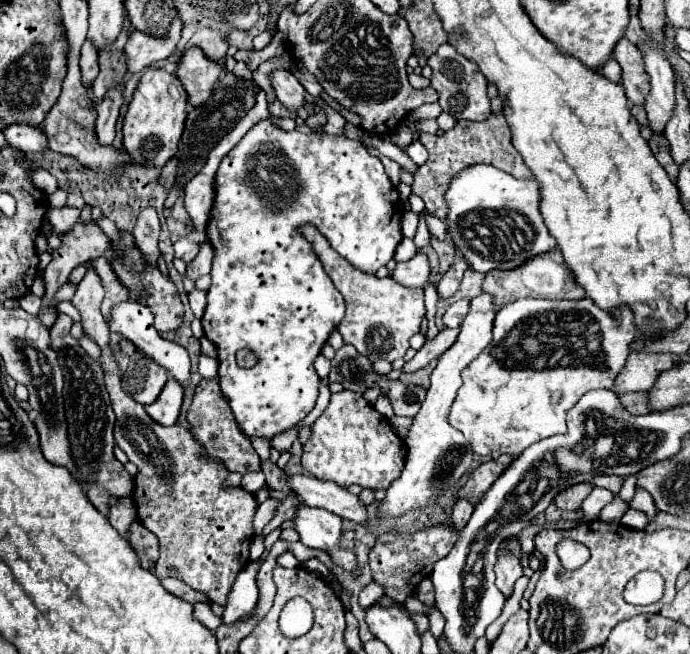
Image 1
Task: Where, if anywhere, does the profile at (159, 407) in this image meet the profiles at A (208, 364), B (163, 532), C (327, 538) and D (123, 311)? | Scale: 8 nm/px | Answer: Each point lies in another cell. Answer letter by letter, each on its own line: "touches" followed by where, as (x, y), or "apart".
A: apart
B: touches (155, 420)
C: apart
D: touches (176, 380)

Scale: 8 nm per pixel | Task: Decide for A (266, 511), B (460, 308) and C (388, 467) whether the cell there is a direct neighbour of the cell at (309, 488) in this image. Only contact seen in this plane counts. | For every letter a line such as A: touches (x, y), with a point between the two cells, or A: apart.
A: apart
B: apart
C: touches (329, 480)

